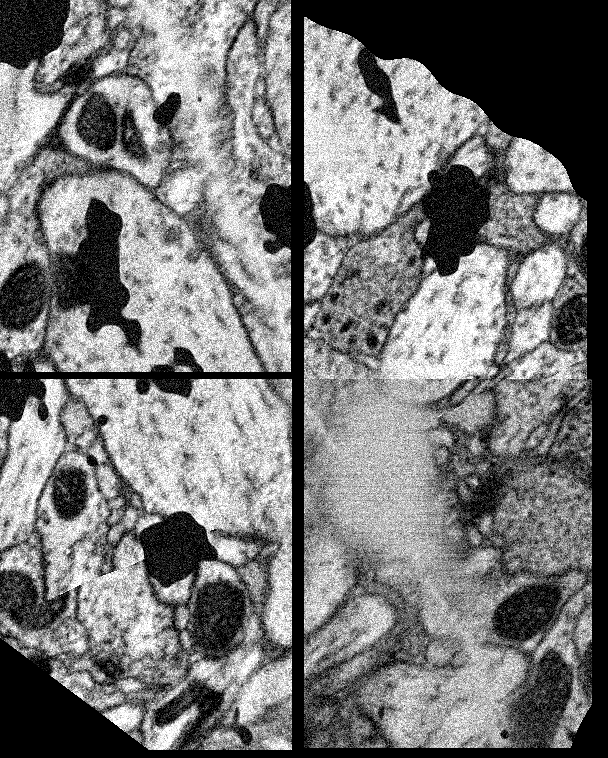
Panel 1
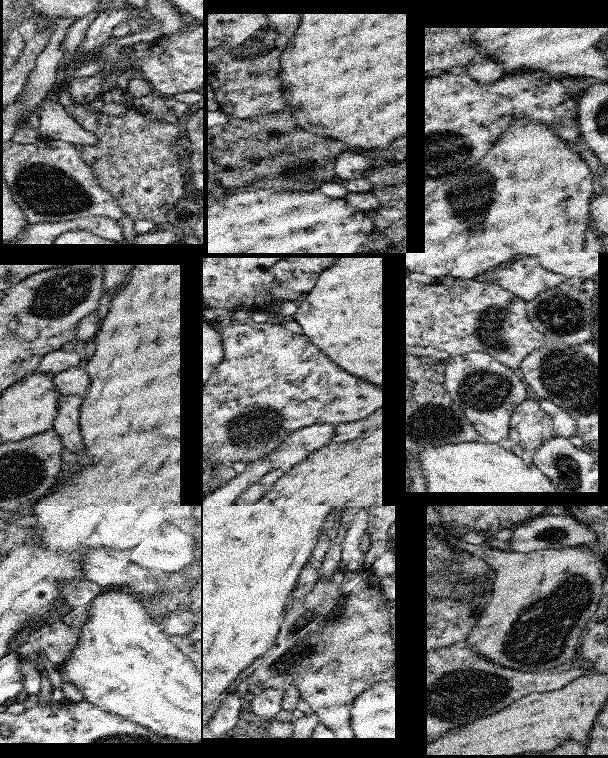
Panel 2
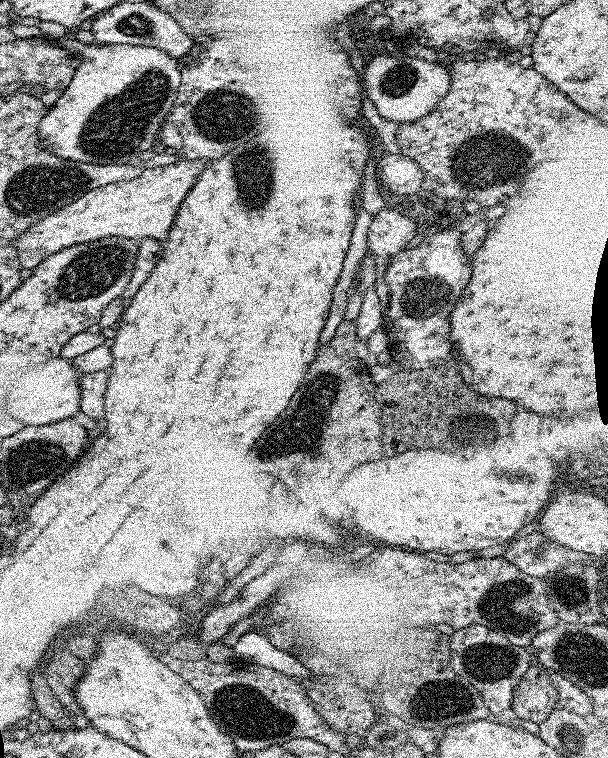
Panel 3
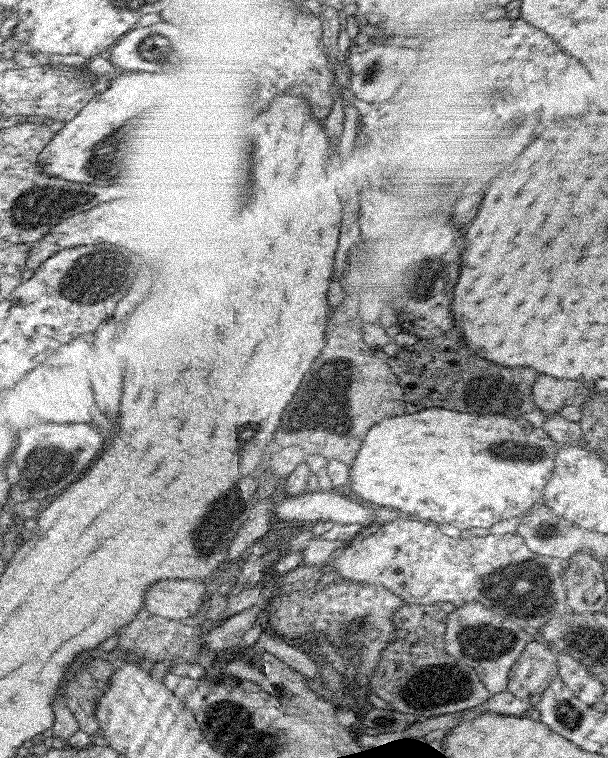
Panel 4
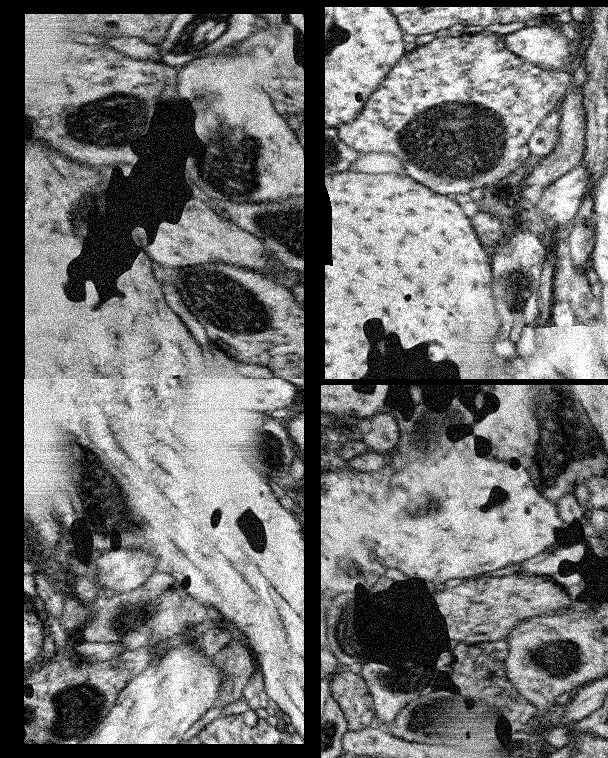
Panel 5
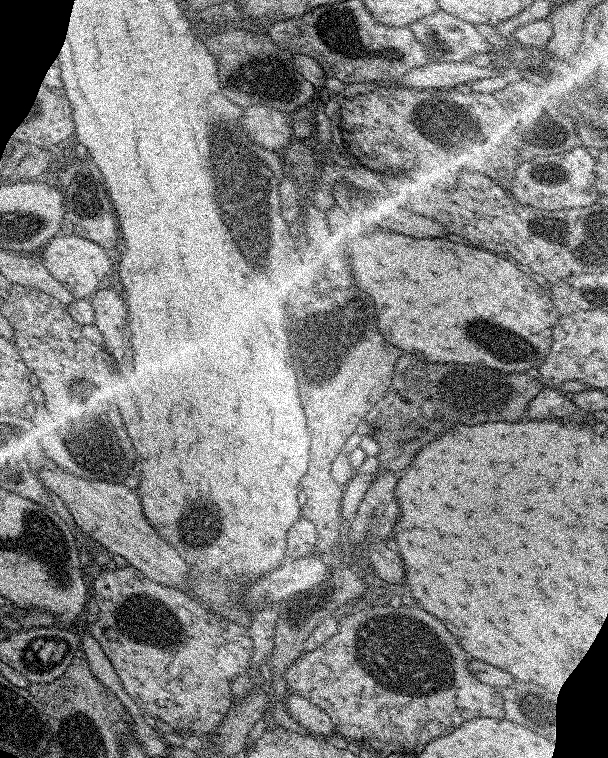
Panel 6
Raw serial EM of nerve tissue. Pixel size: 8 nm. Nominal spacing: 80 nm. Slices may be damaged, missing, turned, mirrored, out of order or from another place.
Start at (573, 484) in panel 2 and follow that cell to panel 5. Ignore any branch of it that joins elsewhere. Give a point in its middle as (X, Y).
(328, 741)

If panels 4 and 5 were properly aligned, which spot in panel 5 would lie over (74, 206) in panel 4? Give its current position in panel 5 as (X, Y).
(264, 226)

